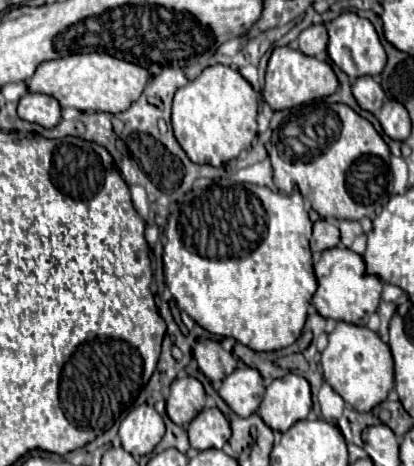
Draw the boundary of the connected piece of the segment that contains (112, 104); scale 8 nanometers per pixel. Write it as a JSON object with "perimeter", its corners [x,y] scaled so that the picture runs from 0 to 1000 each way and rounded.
{"perimeter":[[[179,116],[140,129],[101,133],[77,167],[63,176],[72,197],[97,197],[130,206],[150,232],[188,232],[188,236],[227,236],[227,240],[300,240],[333,206],[362,172],[362,155],[343,142],[271,124],[261,116]]]}

